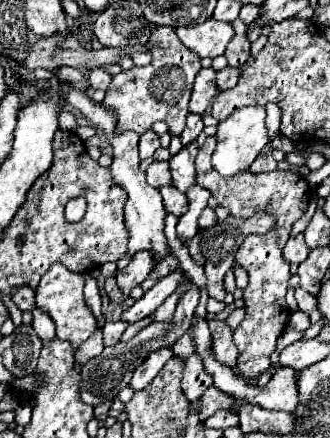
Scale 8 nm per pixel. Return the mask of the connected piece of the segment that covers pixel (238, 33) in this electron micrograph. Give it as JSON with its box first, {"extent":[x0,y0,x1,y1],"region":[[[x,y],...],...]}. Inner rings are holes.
{"extent":[225,19,249,67],"region":[[[235,19],[233,23],[233,29],[235,29],[235,37],[233,41],[227,45],[227,51],[225,51],[225,57],[227,57],[227,63],[231,67],[243,67],[243,63],[249,59],[249,39],[247,39],[247,25],[243,25],[241,19]]]}

